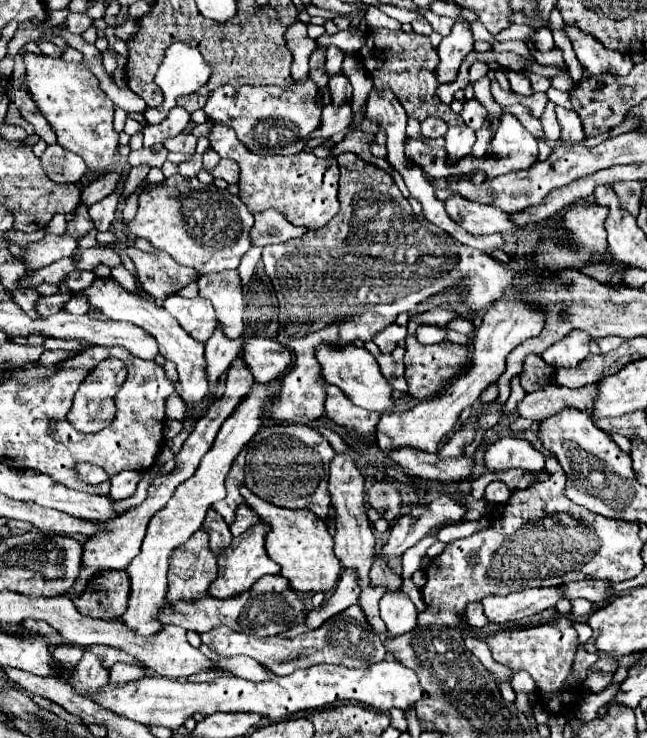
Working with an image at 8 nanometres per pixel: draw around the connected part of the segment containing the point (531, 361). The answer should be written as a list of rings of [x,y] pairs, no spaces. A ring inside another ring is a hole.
[[[527,355],[525,357],[521,377],[523,377],[523,389],[527,393],[555,385],[551,365],[543,365],[543,359],[539,355]]]

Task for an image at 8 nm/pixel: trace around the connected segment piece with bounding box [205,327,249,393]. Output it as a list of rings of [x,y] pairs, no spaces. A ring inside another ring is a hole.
[[[215,329],[211,339],[205,343],[205,359],[207,359],[207,377],[211,377],[211,393],[217,393],[217,379],[223,375],[231,361],[241,353],[243,343],[247,341],[247,335],[241,335],[237,339],[231,339],[223,333],[223,329]]]

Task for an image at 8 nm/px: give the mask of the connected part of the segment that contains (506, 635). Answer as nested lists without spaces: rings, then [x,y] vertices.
[[[559,617],[549,623],[529,627],[529,629],[503,629],[493,637],[487,637],[485,643],[491,649],[491,655],[497,663],[513,669],[513,673],[527,671],[537,685],[539,705],[551,715],[569,715],[579,709],[583,693],[579,687],[567,683],[573,673],[573,659],[577,651],[577,631],[573,629],[571,619]]]

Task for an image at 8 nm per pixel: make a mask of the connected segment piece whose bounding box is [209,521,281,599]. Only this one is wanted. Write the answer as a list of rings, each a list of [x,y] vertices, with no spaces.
[[[259,521],[257,525],[253,525],[251,529],[247,529],[239,537],[235,537],[233,543],[229,545],[227,553],[223,553],[223,555],[217,557],[219,571],[217,571],[217,579],[211,583],[211,589],[209,589],[211,597],[217,597],[217,599],[231,597],[235,593],[247,591],[263,575],[279,573],[281,571],[279,565],[273,563],[271,557],[267,555],[267,549],[265,549],[265,537],[267,537],[267,533],[269,533],[269,525],[265,521]]]

